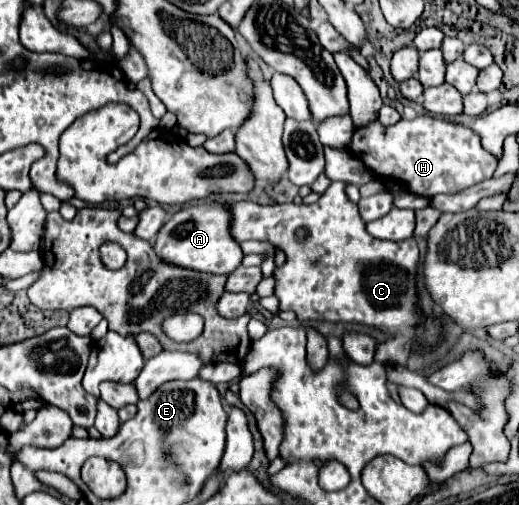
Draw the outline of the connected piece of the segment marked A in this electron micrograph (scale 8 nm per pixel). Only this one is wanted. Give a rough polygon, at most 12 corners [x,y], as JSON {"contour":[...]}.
{"contour":[[221,203],[181,209],[153,243],[171,265],[229,275],[243,251]]}

